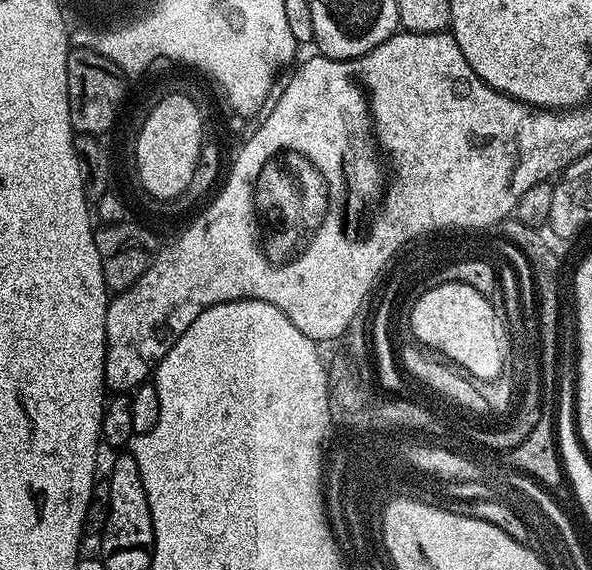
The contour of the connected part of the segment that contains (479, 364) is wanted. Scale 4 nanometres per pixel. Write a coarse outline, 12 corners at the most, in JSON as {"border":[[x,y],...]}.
{"border":[[438,284],[411,333],[472,374],[500,372],[498,312],[474,286]]}

